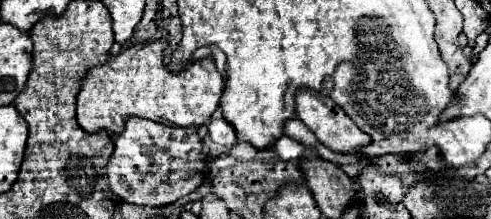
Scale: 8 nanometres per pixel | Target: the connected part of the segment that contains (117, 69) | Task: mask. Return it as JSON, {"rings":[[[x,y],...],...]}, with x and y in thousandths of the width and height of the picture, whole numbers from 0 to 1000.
{"rings":[[[314,178],[293,205],[265,205],[244,242],[220,242],[216,288],[187,306],[167,361],[155,443],[155,543],[179,607],[216,589],[240,607],[253,580],[253,534],[281,525],[310,553],[338,553],[363,580],[407,580],[428,553],[444,498],[456,370],[436,306],[432,260],[387,288],[371,333],[346,333],[330,279],[334,187]]]}

